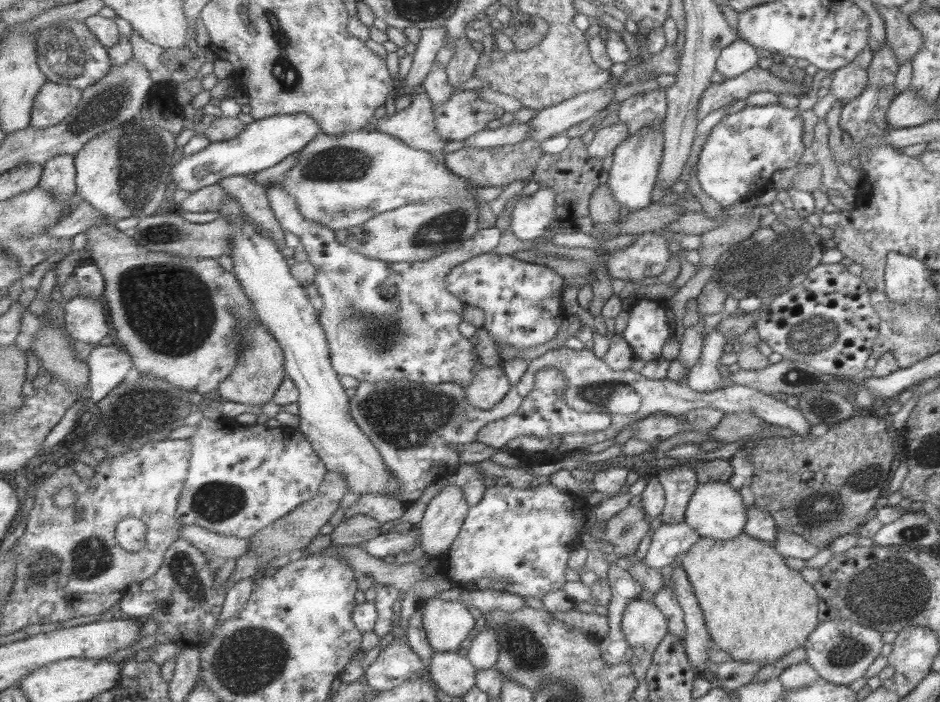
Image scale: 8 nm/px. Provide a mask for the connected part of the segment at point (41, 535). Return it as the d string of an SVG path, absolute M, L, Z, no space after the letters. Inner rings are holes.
M168 439L161 441L154 441L148 443L146 446L140 449L134 449L124 456L118 456L116 458L106 458L101 461L100 465L96 468L97 474L94 478L84 478L78 474L79 466L68 466L54 468L49 474L45 475L41 480L34 484L33 495L36 497L36 504L30 515L28 516L28 529L24 535L16 542L16 564L18 564L18 580L13 590L12 600L9 602L9 606L5 609L4 625L2 625L2 636L10 636L18 630L24 630L32 624L50 624L50 622L66 622L66 620L72 620L72 618L78 618L78 616L90 616L90 614L104 614L111 610L122 600L128 592L131 584L139 582L143 584L150 577L158 574L165 566L165 560L167 552L173 547L173 544L178 539L182 539L182 528L184 528L184 522L180 517L179 506L181 503L182 493L185 491L186 485L189 483L189 475L191 470L191 463L194 454L194 442L191 439ZM64 488L72 488L78 496L78 501L70 505L70 507L60 507L57 504L58 492L64 490ZM136 517L145 520L149 526L148 546L144 547L141 551L132 552L122 548L122 545L116 540L116 528L118 524L124 520L124 518Z

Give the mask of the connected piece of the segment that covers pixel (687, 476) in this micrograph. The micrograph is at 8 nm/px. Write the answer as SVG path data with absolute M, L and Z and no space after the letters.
M671 466L660 470L657 480L665 490L665 507L662 512L664 524L684 522L687 504L699 483L695 469Z

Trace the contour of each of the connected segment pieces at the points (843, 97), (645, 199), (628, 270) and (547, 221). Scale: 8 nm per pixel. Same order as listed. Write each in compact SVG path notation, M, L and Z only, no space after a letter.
M853 62L833 71L832 85L829 90L835 98L845 103L860 96L868 85L868 70L858 68Z
M656 120L650 128L642 128L640 132L632 136L627 136L613 154L613 165L609 171L608 187L612 192L612 197L622 208L627 208L630 212L647 208L651 205L652 191L659 180L660 163L664 154L664 122Z
M655 232L641 233L632 246L609 253L607 273L614 279L628 282L658 277L665 271L670 260L668 248L668 242Z
M542 187L538 192L533 195L526 195L522 198L513 212L512 229L511 231L521 241L534 241L536 238L540 238L546 234L548 226L556 222L556 208L558 208L558 202L556 202L556 190L551 187Z

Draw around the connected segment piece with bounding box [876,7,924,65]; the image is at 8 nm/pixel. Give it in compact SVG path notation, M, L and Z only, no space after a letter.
M876 7L884 23L886 23L886 34L888 46L894 50L900 65L909 61L922 46L924 37L922 33L910 24L910 18L898 7L882 8Z

